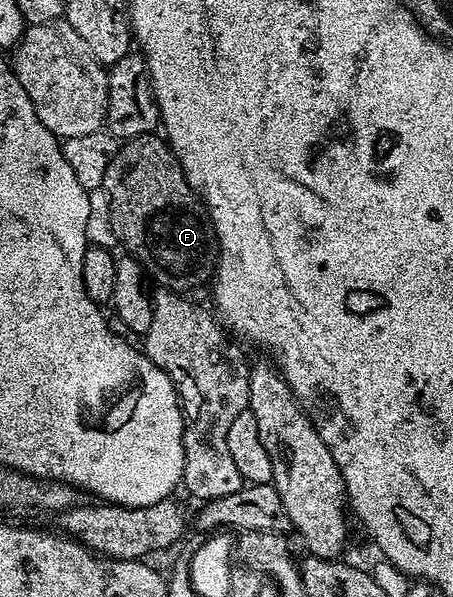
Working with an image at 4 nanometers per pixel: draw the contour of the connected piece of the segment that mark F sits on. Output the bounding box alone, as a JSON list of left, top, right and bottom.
[101,134,218,294]

